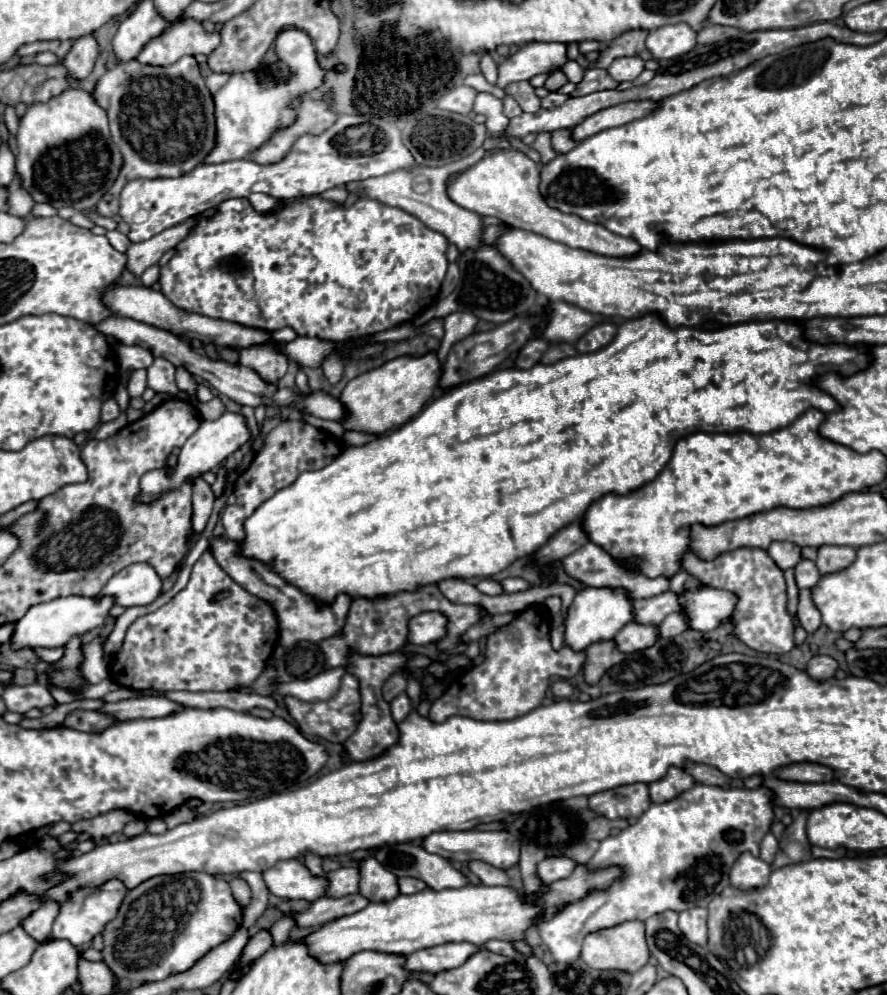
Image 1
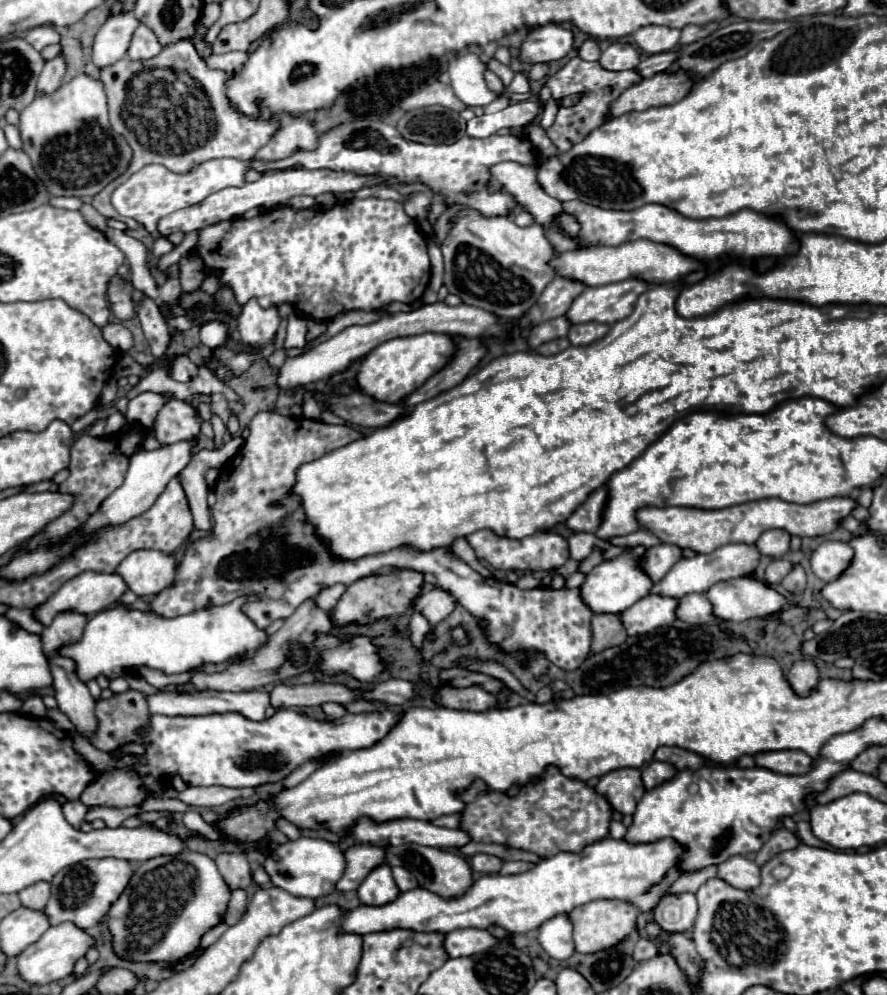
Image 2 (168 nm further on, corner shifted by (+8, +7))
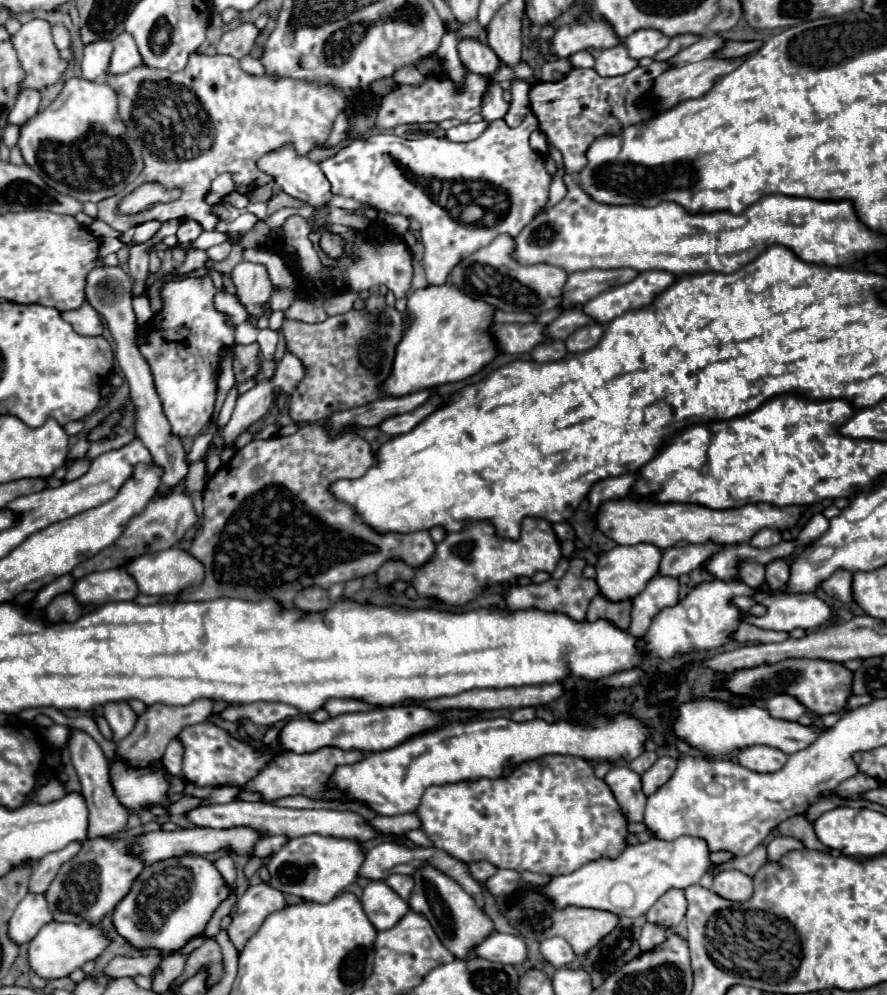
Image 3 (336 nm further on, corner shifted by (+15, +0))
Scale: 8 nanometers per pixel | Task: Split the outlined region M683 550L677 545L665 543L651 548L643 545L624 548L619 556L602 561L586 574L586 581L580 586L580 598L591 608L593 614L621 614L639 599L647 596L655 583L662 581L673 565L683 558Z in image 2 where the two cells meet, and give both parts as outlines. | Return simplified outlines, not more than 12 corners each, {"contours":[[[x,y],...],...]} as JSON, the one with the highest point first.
{"contours":[[[677,545],[648,548],[641,566],[653,584],[683,558]],[[643,545],[586,574],[580,598],[593,614],[621,614],[649,594]]]}

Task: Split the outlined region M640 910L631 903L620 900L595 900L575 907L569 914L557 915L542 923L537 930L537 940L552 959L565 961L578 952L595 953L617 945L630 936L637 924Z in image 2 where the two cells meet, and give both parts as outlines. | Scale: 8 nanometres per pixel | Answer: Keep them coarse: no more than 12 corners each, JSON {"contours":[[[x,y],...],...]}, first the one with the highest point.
{"contours":[[[595,900],[569,912],[575,950],[595,953],[630,936],[640,910]],[[568,914],[542,923],[537,940],[552,959],[576,953]]]}

